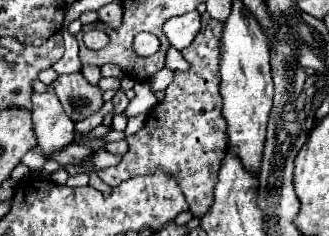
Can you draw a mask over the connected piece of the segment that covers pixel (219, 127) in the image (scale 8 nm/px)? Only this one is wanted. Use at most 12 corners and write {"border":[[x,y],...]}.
{"border":[[220,36],[182,50],[166,98],[114,168],[118,186],[162,166],[198,218],[226,156]]}

